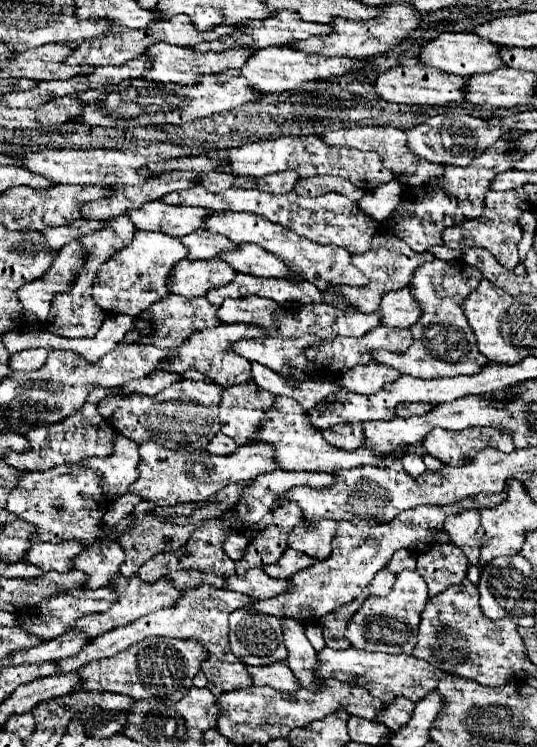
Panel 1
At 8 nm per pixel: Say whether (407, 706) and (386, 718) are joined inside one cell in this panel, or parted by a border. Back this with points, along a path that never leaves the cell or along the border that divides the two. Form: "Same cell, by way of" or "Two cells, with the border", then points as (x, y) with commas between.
Same cell, by way of (394, 708)

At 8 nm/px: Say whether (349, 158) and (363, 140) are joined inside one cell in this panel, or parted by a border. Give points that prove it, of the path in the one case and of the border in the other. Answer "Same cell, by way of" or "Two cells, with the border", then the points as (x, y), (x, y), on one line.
Two cells, with the border (323, 137), (329, 145), (345, 146), (359, 149), (359, 151), (378, 153), (381, 156), (382, 162), (384, 162), (384, 166), (393, 172), (394, 178)

